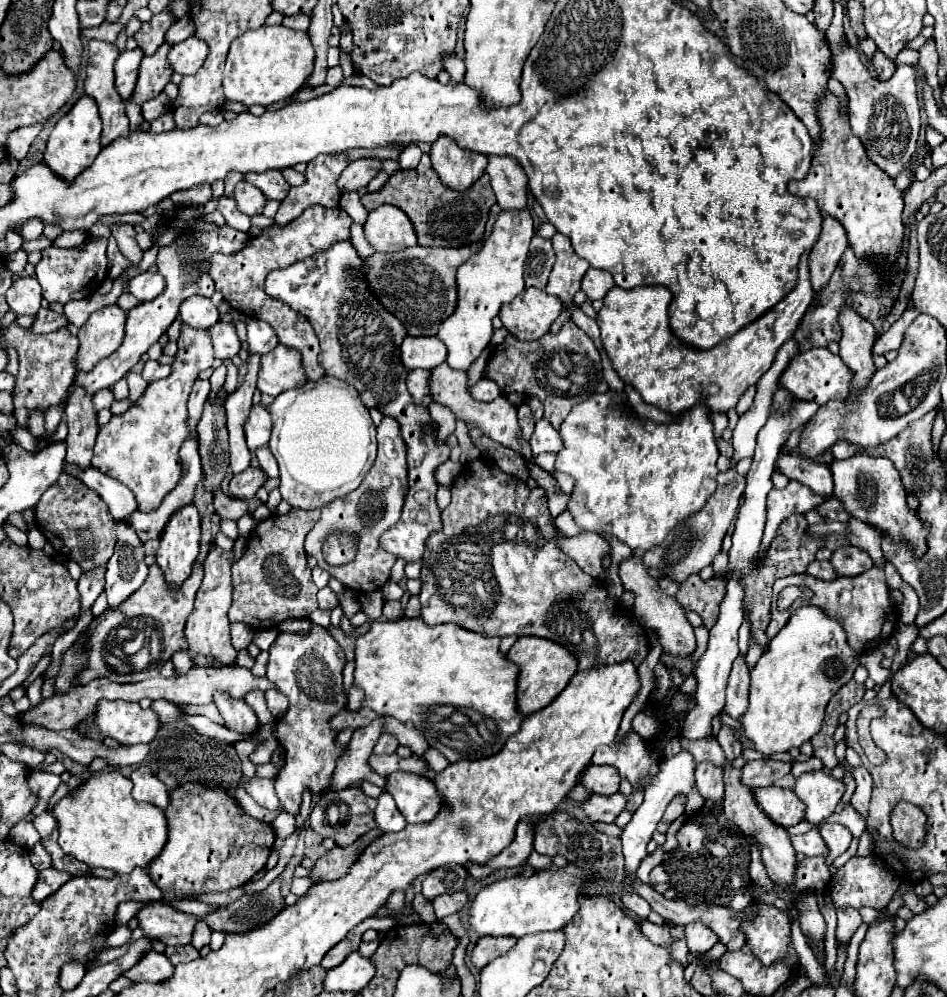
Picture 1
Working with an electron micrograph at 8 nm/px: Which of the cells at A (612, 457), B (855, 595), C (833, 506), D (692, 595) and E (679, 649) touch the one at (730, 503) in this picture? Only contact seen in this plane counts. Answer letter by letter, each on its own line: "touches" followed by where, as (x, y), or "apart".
A: touches (686, 518)
B: apart
C: apart
D: touches (688, 576)
E: touches (642, 561)

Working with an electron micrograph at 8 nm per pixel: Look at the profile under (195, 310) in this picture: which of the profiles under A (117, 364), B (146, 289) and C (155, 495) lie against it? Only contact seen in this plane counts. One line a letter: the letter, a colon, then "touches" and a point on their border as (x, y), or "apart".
A: touches (191, 296)
B: apart
C: touches (194, 327)

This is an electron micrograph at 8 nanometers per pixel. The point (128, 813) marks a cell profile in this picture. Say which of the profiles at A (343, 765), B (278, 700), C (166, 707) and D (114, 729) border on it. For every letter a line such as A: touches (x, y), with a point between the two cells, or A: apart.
A: apart
B: apart
C: apart
D: apart

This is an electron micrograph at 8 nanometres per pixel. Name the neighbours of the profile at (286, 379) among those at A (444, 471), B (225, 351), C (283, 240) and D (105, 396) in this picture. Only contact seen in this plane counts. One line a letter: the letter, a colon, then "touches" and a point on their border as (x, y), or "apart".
A: apart
B: apart
C: touches (301, 357)
D: apart

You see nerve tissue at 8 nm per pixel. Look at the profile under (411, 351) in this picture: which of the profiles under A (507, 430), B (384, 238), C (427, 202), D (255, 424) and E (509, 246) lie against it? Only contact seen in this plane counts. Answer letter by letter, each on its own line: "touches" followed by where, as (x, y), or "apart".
A: touches (438, 365)
B: apart
C: apart
D: apart
E: touches (445, 346)

